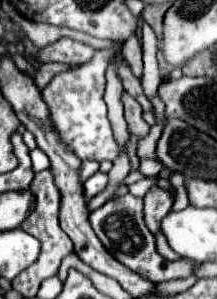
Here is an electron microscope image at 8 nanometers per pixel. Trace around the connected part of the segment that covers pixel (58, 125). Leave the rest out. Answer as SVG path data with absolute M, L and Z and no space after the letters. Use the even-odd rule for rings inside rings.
M97 51L95 57L75 71L57 73L49 85L41 91L45 105L49 107L49 121L59 135L59 139L81 159L93 161L113 161L119 155L119 145L113 137L111 123L107 119L107 105L103 101L105 93L105 69L113 51Z

